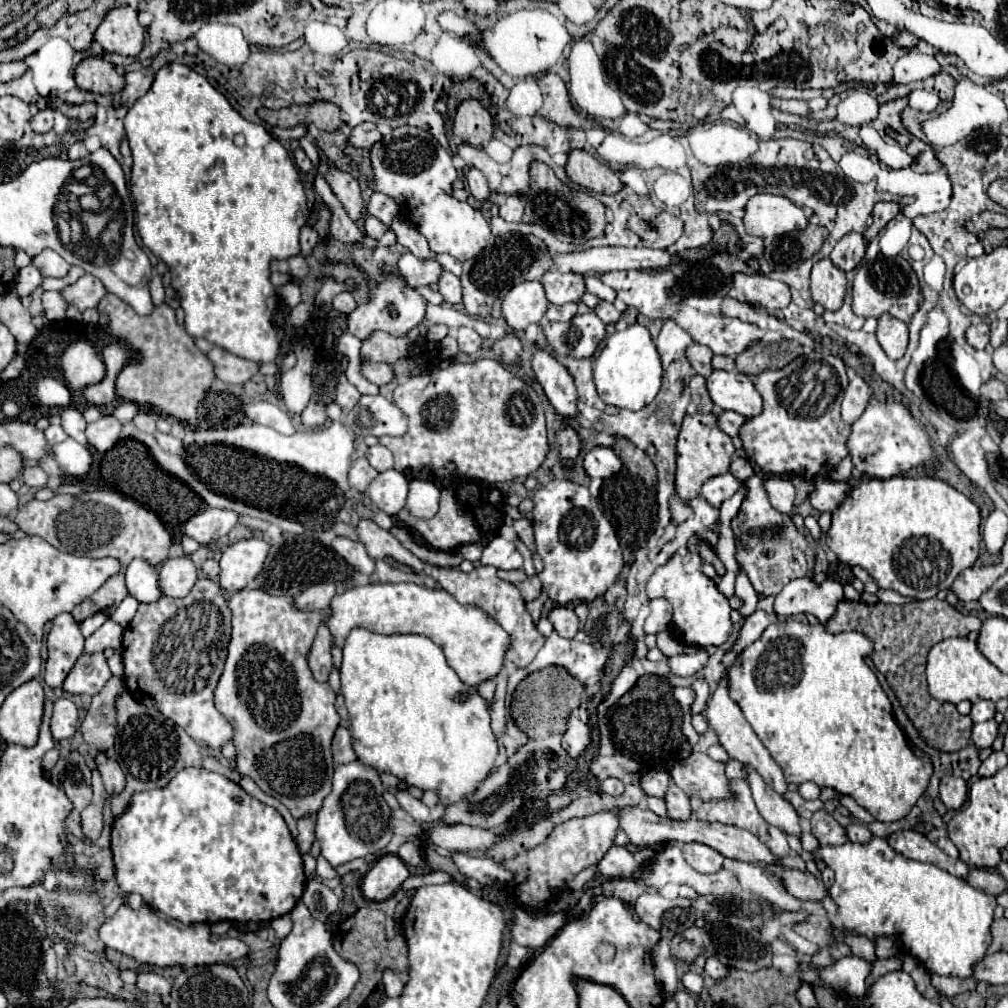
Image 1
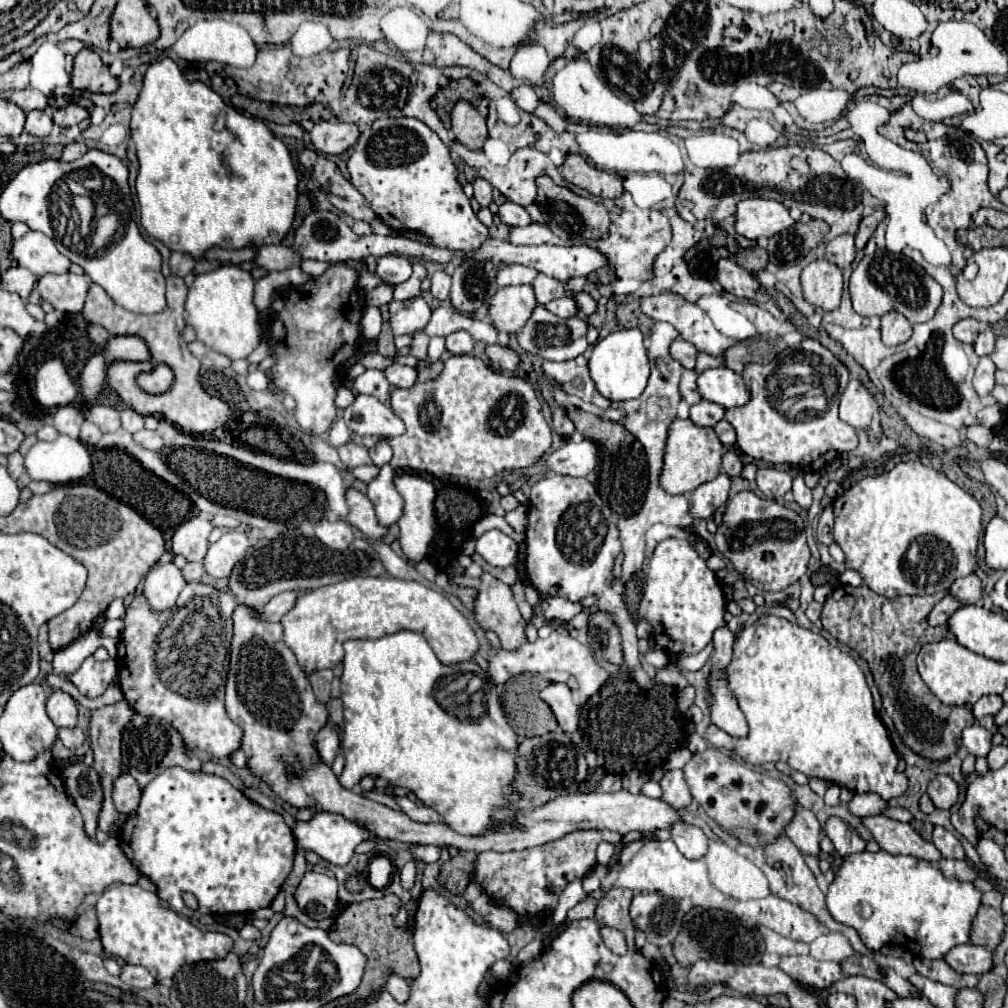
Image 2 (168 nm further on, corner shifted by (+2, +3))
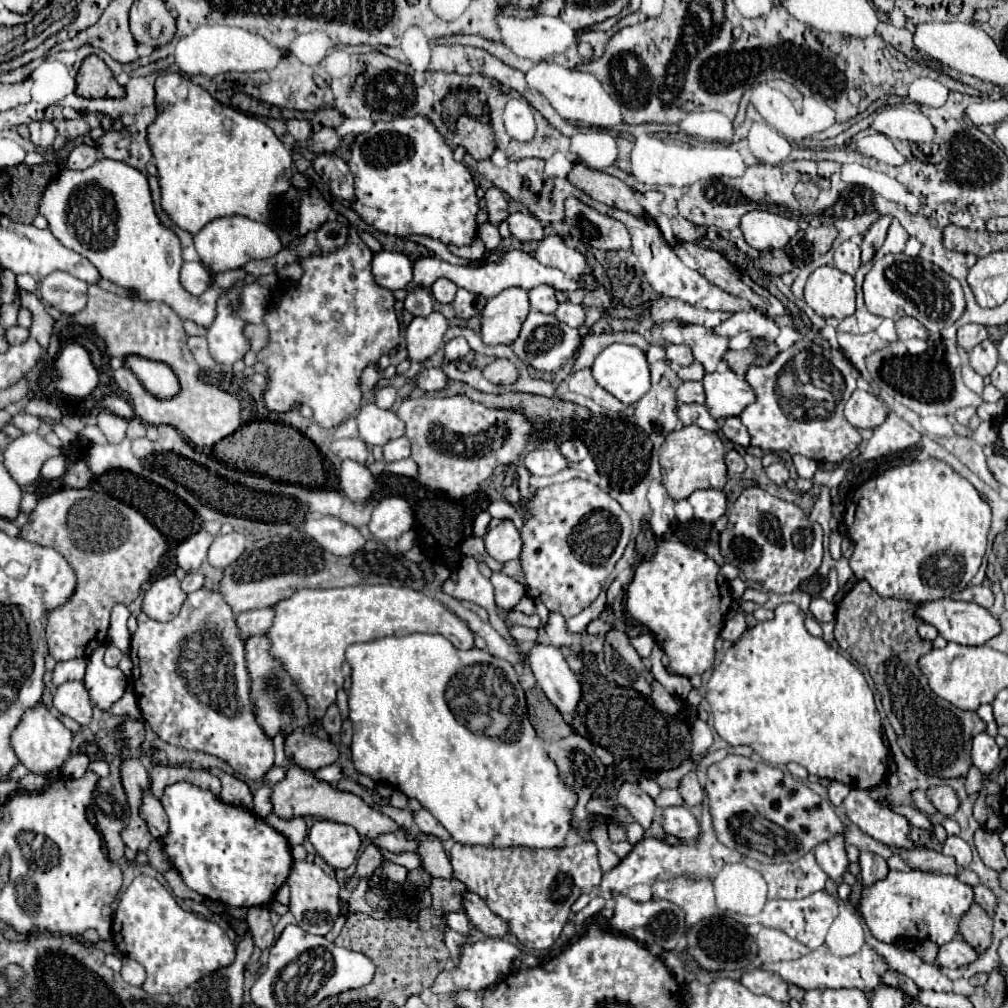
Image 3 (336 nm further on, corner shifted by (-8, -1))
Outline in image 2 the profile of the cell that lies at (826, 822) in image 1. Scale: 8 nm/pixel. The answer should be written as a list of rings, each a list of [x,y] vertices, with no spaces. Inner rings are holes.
[[[831,816],[827,820],[827,824],[823,826],[823,832],[831,838],[835,850],[843,856],[853,854],[853,852],[863,852],[865,850],[865,842],[861,840],[861,836],[857,834],[857,830],[853,826],[849,826],[847,822],[843,822],[841,818]]]

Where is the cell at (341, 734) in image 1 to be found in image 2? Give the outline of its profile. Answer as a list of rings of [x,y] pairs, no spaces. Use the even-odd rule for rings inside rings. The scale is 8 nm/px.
[[[327,724],[325,728],[321,728],[319,734],[315,736],[315,740],[317,740],[317,750],[319,750],[321,760],[331,766],[341,748],[341,740],[339,740],[339,734],[333,728],[333,724]]]

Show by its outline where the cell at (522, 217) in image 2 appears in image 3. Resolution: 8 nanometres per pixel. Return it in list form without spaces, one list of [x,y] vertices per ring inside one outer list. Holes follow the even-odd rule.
[[[515,212],[507,218],[507,222],[511,236],[515,236],[517,240],[543,240],[543,226],[529,212]]]

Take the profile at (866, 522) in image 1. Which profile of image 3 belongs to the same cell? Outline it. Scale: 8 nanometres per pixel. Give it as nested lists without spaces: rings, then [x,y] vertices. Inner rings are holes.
[[[927,458],[887,468],[883,474],[859,486],[847,508],[845,524],[853,542],[849,566],[857,580],[867,580],[877,594],[887,598],[925,602],[947,598],[953,592],[963,590],[977,574],[987,550],[991,508],[979,496],[975,486],[957,474],[947,462]]]

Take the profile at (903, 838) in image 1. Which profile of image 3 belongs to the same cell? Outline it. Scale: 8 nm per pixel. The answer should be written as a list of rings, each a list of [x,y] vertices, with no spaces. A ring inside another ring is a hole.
[[[853,788],[843,800],[847,818],[877,842],[899,848],[913,848],[909,840],[909,822],[905,816],[889,810],[889,806],[873,800],[867,790]]]

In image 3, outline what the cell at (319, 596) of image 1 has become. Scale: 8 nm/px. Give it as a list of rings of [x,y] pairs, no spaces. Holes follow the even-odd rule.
[[[261,608],[261,610],[249,610],[235,616],[235,624],[239,628],[239,640],[245,642],[249,636],[265,634],[271,628],[273,622],[273,610]]]

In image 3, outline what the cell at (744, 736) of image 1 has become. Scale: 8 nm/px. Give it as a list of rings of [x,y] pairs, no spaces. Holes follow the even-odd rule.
[[[737,610],[731,618],[725,620],[725,626],[721,630],[721,638],[725,640],[731,640],[731,642],[737,642],[739,636],[747,630],[745,626],[745,612],[743,610]]]

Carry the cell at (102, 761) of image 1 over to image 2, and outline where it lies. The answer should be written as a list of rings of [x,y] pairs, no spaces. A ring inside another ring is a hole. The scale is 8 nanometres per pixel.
[[[121,772],[117,776],[117,782],[113,782],[113,802],[117,810],[125,814],[133,814],[139,806],[139,798],[141,798],[141,790],[135,778],[127,772]]]

